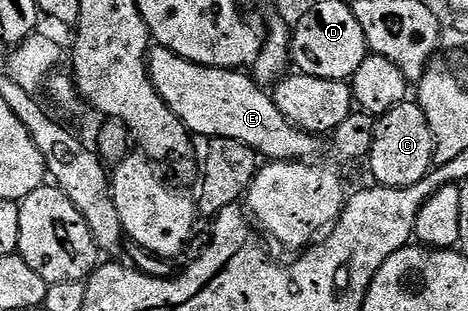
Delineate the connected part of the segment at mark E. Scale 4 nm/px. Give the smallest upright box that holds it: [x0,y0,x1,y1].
[147,45,318,162]

